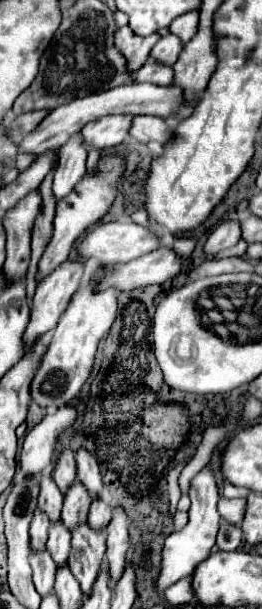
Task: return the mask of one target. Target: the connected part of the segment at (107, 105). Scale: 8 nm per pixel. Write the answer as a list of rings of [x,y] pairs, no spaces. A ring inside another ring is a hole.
[[[150,83],[120,85],[120,87],[114,87],[110,91],[88,95],[82,99],[74,99],[70,103],[64,103],[64,105],[52,109],[34,131],[30,131],[28,135],[24,135],[22,141],[18,141],[18,153],[32,153],[34,157],[38,157],[50,149],[58,149],[74,133],[78,133],[86,123],[100,119],[104,115],[156,115],[162,119],[180,121],[180,119],[186,119],[190,115],[190,111],[194,109],[196,103],[198,103],[198,99],[184,103],[180,87],[158,87],[158,85],[150,85]]]

